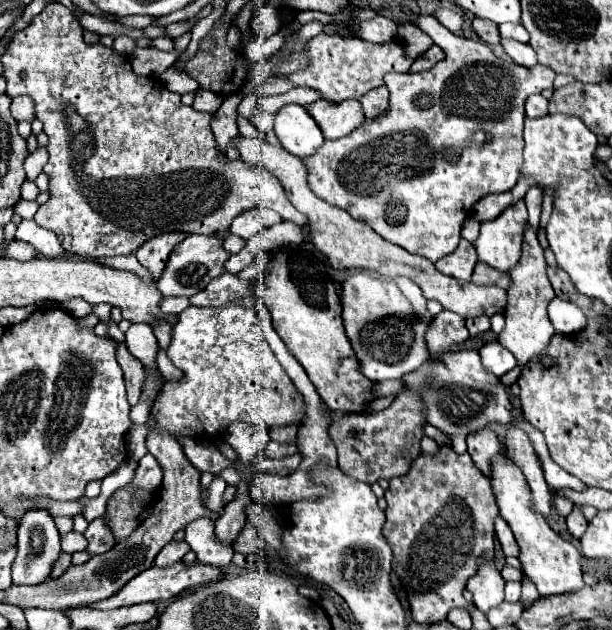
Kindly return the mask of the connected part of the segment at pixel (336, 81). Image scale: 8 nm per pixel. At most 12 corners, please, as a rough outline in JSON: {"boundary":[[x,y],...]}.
{"boundary":[[316,35],[310,67],[288,79],[330,101],[360,99],[390,71],[408,73],[400,41]]}

